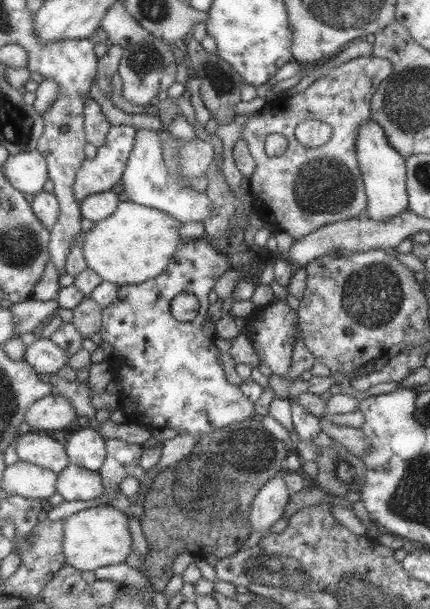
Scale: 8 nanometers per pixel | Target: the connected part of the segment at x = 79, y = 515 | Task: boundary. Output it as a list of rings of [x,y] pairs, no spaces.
[[[99,506],[81,509],[66,517],[62,524],[62,555],[66,565],[79,571],[92,571],[125,562],[131,550],[126,515],[113,508]]]

